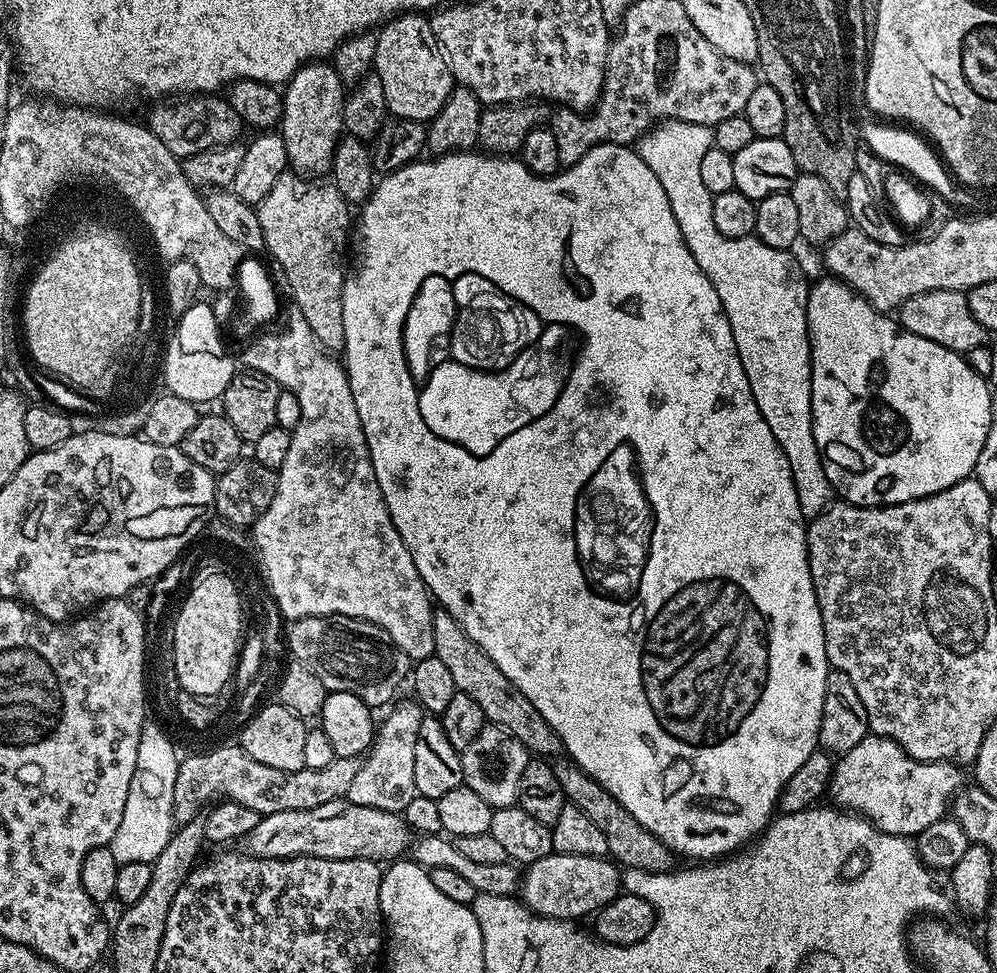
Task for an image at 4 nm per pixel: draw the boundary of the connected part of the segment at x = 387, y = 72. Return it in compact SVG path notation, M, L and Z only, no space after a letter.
M415 12L393 16L379 29L374 75L382 82L389 113L402 120L433 120L454 87L450 66L432 33L431 19Z

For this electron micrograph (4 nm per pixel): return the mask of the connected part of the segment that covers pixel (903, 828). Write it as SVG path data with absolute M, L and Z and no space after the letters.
M868 735L835 761L830 785L833 805L864 816L878 830L895 836L919 837L926 826L945 819L950 805L966 781L955 763L916 760L898 742Z

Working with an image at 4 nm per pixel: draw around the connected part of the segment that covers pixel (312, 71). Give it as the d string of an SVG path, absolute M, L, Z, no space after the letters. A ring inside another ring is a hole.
M328 62L303 64L283 85L284 109L278 133L284 139L288 168L305 178L320 178L332 167L336 141L344 132L344 98L346 85Z

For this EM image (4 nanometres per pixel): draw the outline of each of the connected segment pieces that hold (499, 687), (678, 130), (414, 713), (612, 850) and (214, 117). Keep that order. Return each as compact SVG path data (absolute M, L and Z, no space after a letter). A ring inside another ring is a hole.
M433 611L432 633L434 634L434 655L442 658L443 664L450 669L450 675L454 677L456 691L466 694L470 698L474 698L474 702L478 702L478 707L481 708L487 723L497 724L498 727L514 734L514 738L518 738L518 742L522 742L522 746L526 746L529 753L535 754L537 757L556 758L561 755L562 745L558 734L550 726L550 722L546 722L546 718L542 718L542 714L538 714L538 710L534 710L534 702L530 702L530 698L526 698L526 694L522 694L522 690L518 690L518 686L514 686L514 682L510 682L510 678L506 678L506 674L502 674L502 670L498 670L498 666L494 666L494 662L490 662L490 654L486 654L486 650L482 650L482 646L478 642L474 642L474 638L470 634L466 634L464 627L449 612Z
M665 120L645 132L638 141L642 162L646 162L646 166L654 170L658 182L662 182L662 190L666 190L666 198L670 198L670 210L674 210L678 230L682 230L682 238L686 238L686 246L690 246L690 254L694 254L694 262L702 266L702 274L706 274L714 290L718 290L754 402L758 402L758 410L762 410L762 418L766 418L766 426L770 426L770 434L774 434L778 446L782 446L782 454L786 454L787 467L790 474L794 474L794 490L798 490L798 506L805 518L811 518L827 510L828 505L833 503L834 493L830 478L826 478L826 470L822 470L822 458L818 454L818 442L814 442L812 425L812 359L806 318L810 280L804 277L791 251L766 246L766 242L756 239L755 235L731 240L718 234L712 213L713 194L706 190L700 172L702 158L713 146L709 125L681 120Z
M415 702L398 704L391 709L393 712L384 721L382 719L379 721L376 738L372 741L372 747L360 765L358 775L354 777L354 783L350 786L346 799L358 806L372 806L374 810L402 814L406 810L406 806L410 806L410 798L418 795L414 786L414 746L418 742L418 726L426 713Z
M567 758L557 759L552 764L552 769L554 778L558 778L558 786L562 786L565 801L578 806L578 810L582 810L582 814L586 814L586 818L590 818L590 822L594 822L598 830L602 830L606 838L608 856L617 865L625 869L641 868L644 874L654 872L668 874L673 871L674 853L664 845L661 837L650 834L650 830L643 828L630 814L630 810L626 810L622 802L618 802L614 794L610 794L610 790L606 790L597 780L587 776L575 762Z
M192 94L172 102L160 102L146 119L146 126L166 145L166 150L178 158L209 152L211 148L225 148L241 138L242 125L234 106L220 94Z

